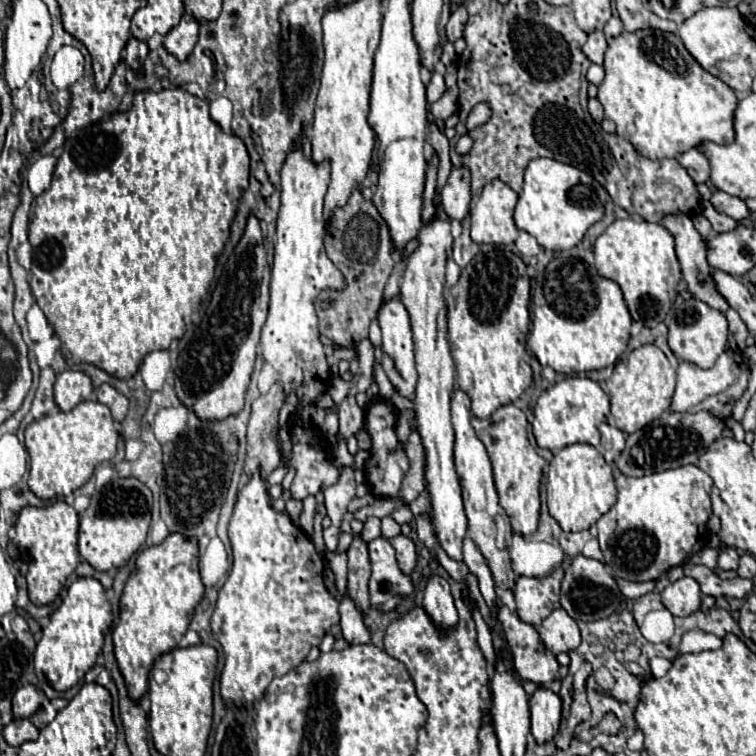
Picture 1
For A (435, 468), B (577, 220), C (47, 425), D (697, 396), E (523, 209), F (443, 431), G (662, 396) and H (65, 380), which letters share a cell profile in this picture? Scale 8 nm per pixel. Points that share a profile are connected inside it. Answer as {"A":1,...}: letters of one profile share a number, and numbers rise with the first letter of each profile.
{"A":1,"B":2,"C":3,"D":4,"E":2,"F":1,"G":5,"H":6}

